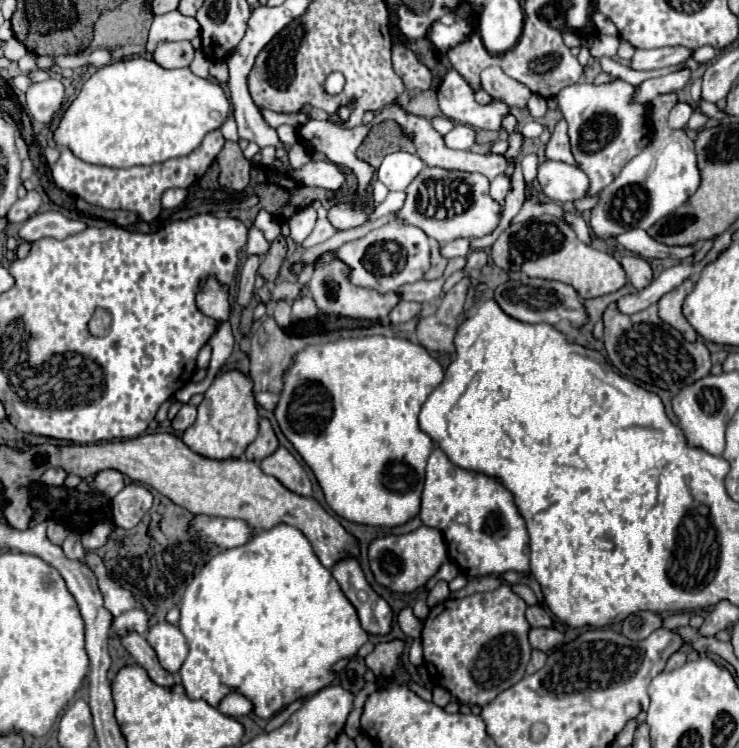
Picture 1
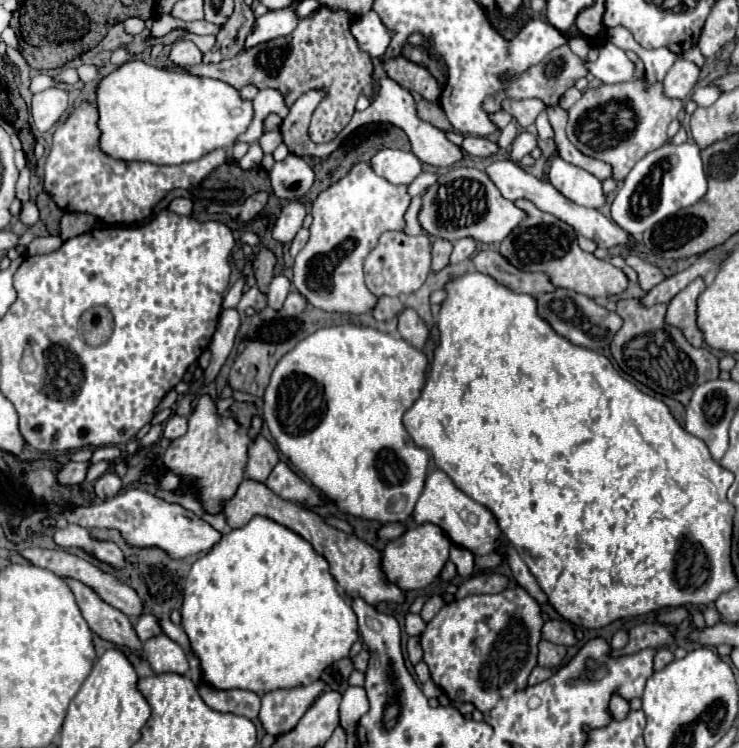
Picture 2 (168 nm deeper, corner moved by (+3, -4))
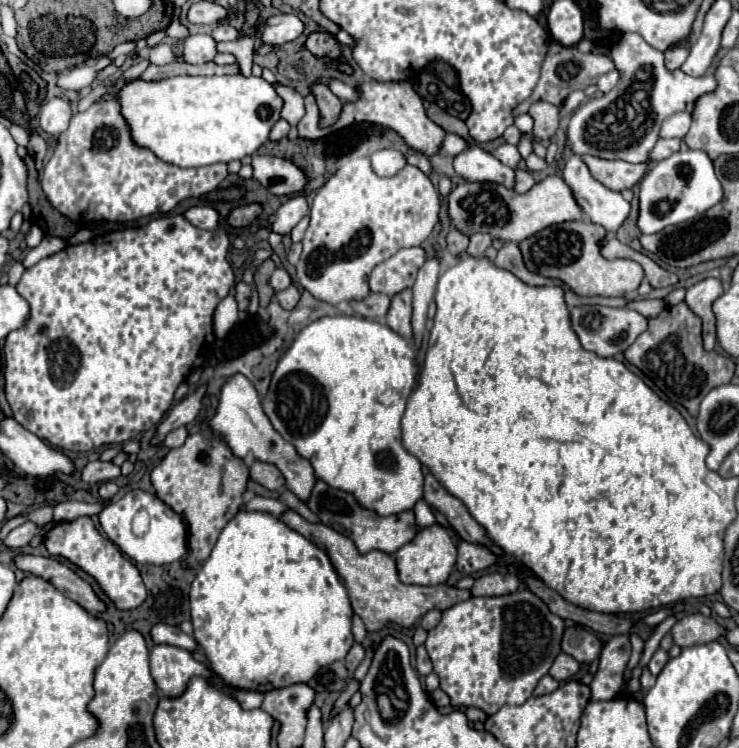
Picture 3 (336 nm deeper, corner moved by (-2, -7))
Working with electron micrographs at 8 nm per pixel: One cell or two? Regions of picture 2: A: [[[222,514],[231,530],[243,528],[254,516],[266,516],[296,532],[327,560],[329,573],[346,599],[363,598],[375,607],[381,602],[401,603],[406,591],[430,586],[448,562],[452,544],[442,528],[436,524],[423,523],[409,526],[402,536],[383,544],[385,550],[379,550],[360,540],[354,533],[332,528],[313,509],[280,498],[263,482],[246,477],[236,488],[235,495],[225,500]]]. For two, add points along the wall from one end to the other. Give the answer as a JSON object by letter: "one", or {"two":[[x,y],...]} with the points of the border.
{"A":{"two":[[381,550],[379,569],[391,584],[396,585],[404,592]]}}

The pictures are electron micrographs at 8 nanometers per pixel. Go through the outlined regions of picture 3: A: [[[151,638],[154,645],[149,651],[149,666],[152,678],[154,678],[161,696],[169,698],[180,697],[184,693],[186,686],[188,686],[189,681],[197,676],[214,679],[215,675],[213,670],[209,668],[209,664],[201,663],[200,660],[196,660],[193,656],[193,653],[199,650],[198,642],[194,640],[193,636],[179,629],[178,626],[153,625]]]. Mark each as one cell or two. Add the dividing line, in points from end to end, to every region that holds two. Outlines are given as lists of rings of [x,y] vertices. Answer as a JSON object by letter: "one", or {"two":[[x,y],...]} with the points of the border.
{"A":{"two":[[154,644],[173,644],[192,654]]}}

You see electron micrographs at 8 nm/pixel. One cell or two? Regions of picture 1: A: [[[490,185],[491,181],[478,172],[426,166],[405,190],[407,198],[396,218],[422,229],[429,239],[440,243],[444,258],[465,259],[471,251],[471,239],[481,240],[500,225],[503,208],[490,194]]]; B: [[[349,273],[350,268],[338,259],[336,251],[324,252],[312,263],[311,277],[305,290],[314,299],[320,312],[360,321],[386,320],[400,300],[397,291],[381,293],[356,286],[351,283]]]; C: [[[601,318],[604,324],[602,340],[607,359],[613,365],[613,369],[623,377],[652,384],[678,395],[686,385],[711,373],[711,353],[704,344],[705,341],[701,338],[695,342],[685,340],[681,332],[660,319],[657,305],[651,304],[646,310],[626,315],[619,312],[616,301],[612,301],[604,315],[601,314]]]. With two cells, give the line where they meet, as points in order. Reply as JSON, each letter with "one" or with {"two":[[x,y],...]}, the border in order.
{"A":{"two":[[470,239],[458,237],[440,244]]},"B":"one","C":"one"}

